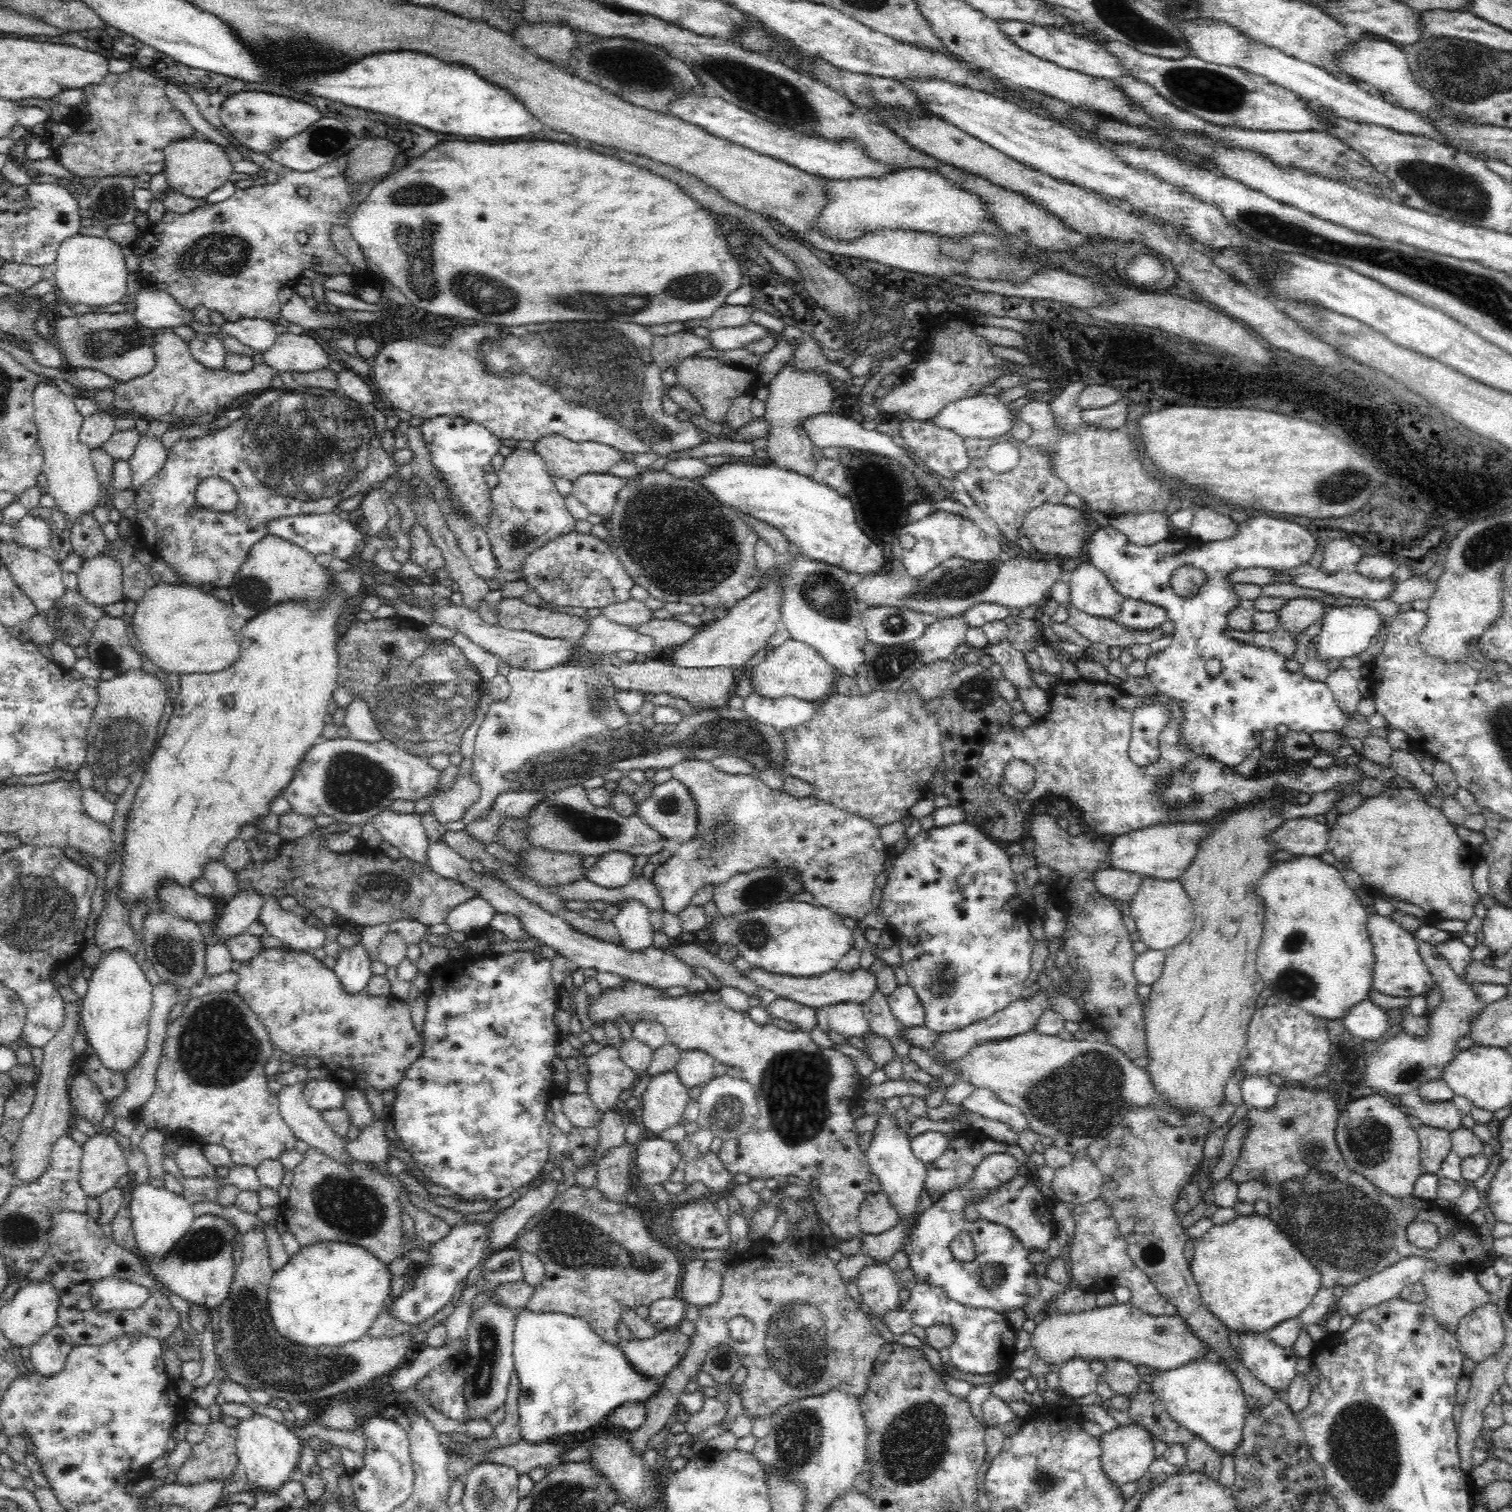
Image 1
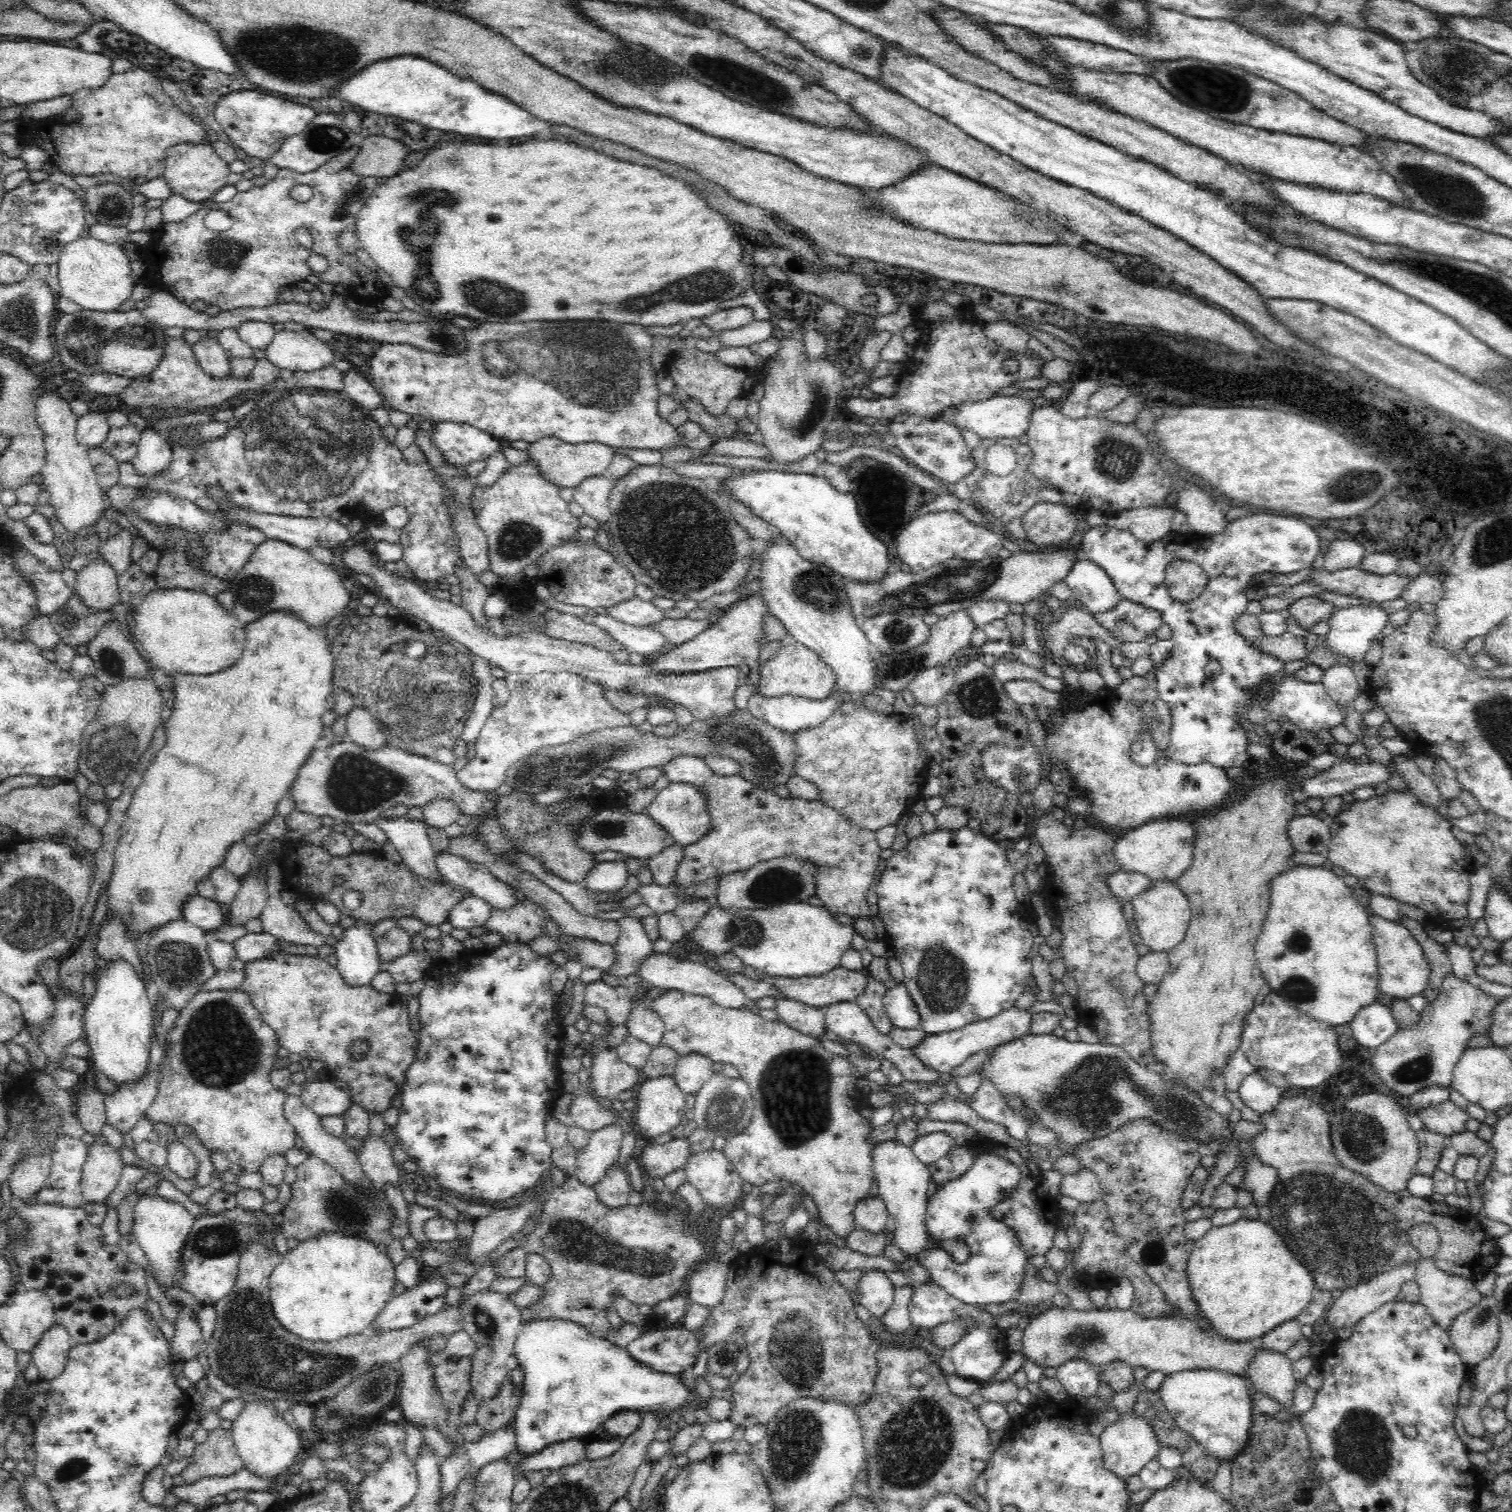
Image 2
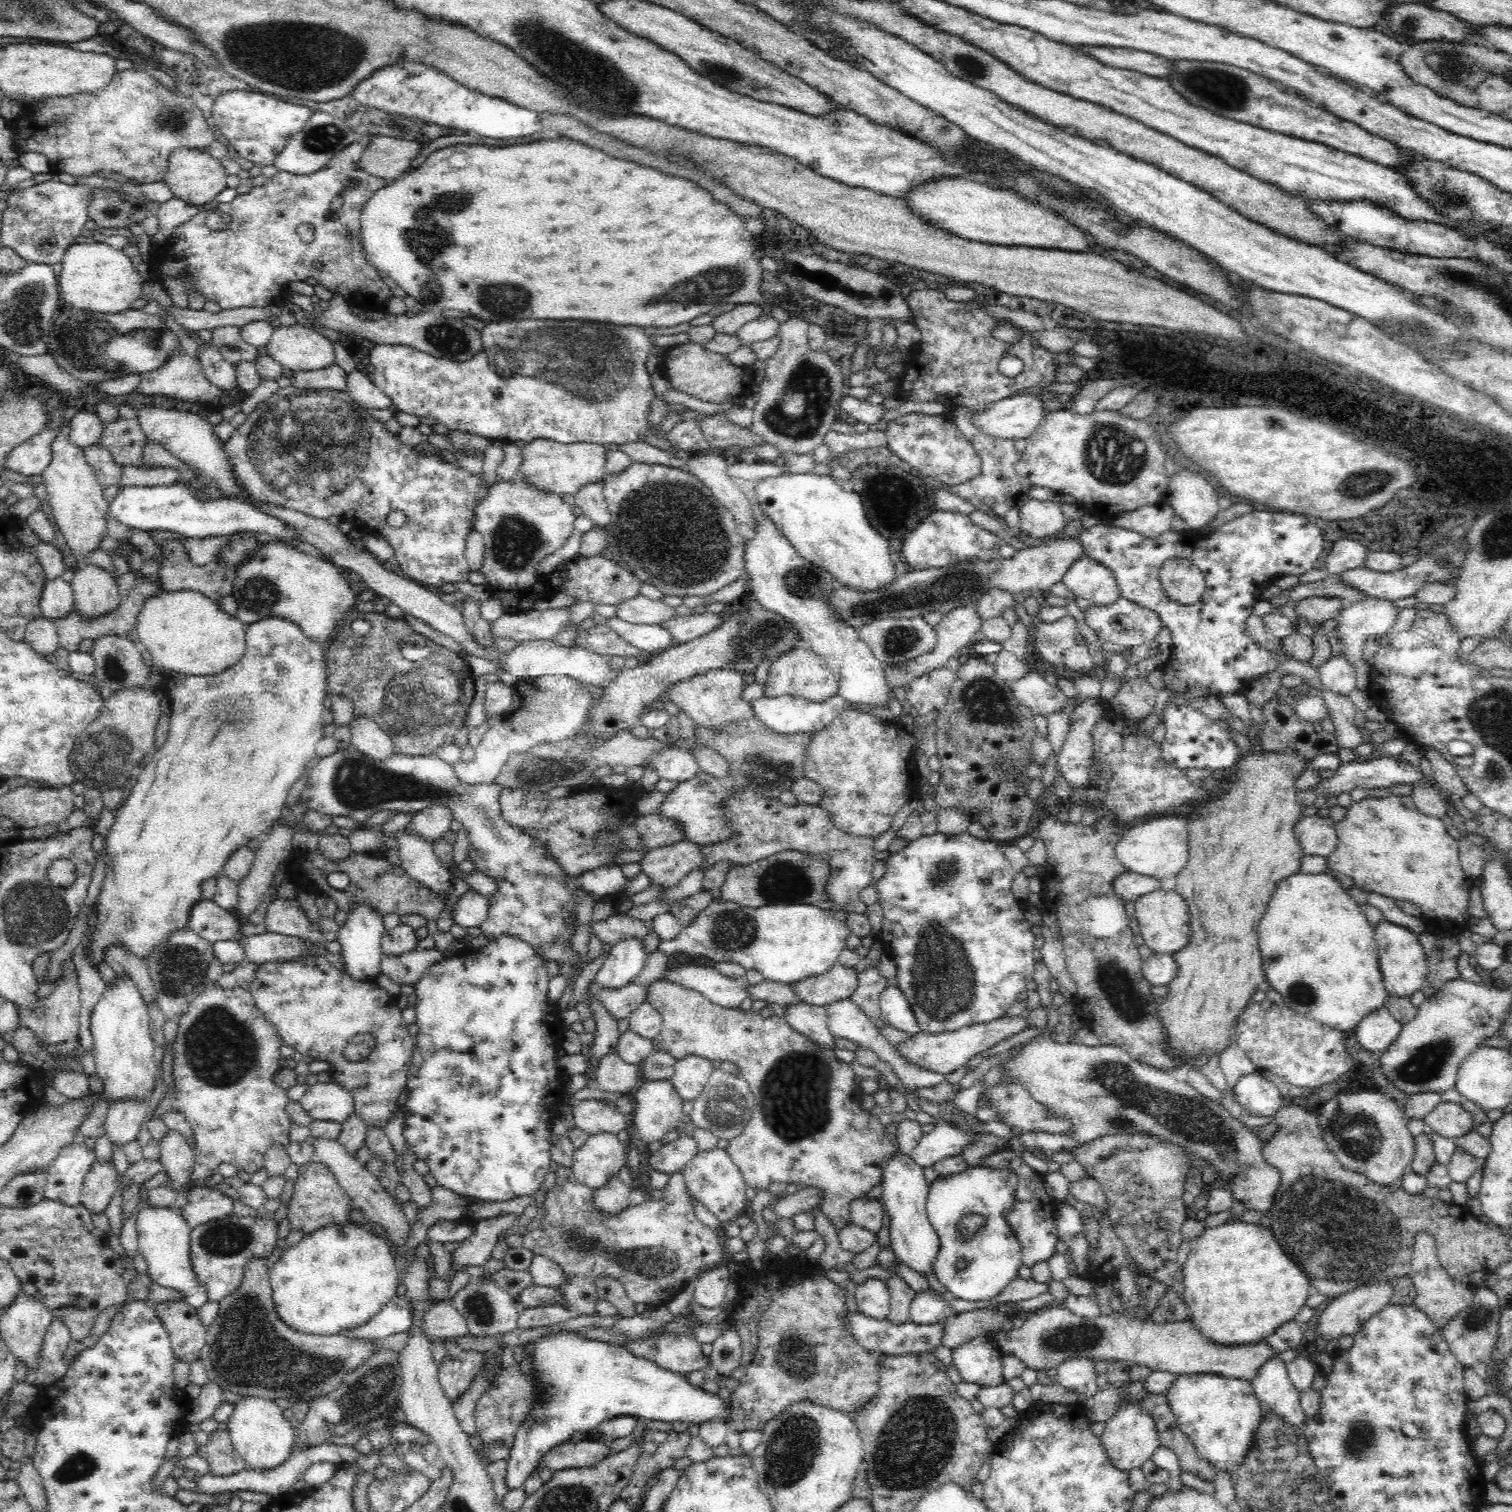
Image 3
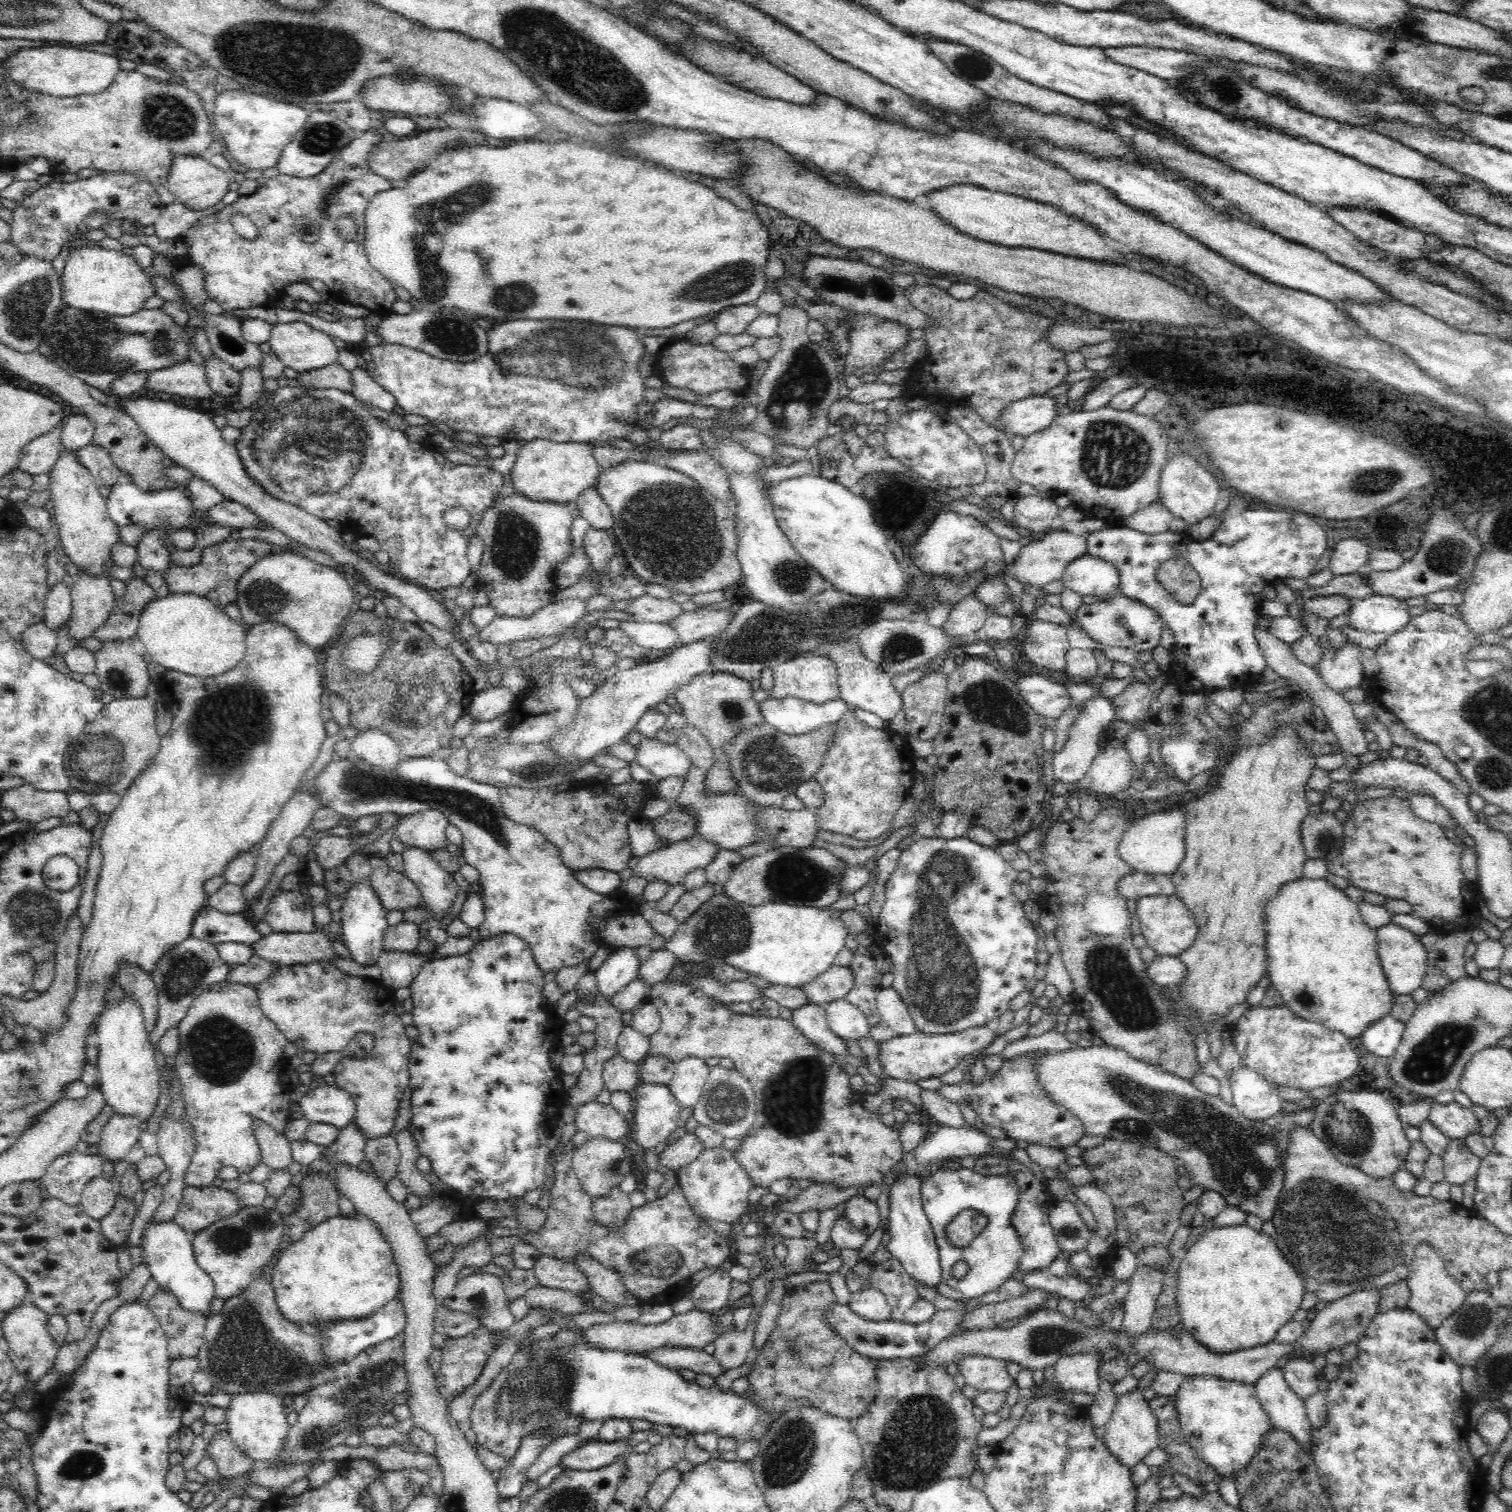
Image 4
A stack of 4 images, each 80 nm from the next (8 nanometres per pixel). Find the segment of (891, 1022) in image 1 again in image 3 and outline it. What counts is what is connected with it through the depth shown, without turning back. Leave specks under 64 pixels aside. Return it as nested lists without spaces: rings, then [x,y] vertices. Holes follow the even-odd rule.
[[[862,958],[855,970],[858,972],[859,983],[850,999],[862,1009],[864,1014],[868,1015],[874,1026],[880,1027],[884,1024],[884,1016],[879,998],[884,989],[888,987],[887,979],[880,976],[879,970],[868,958]]]

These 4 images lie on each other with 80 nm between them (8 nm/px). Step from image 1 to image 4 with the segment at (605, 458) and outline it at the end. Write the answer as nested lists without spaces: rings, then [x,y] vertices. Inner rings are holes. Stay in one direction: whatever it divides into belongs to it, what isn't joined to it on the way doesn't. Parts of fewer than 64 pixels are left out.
[[[534,439],[517,451],[516,464],[512,468],[514,492],[530,500],[551,500],[567,504],[576,501],[584,490],[596,487],[603,470],[593,455],[596,444],[579,442],[555,443],[546,439]]]

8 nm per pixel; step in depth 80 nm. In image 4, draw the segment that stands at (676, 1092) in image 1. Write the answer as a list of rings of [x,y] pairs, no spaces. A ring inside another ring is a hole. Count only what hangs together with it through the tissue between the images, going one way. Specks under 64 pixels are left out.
[[[640,1083],[632,1094],[635,1100],[633,1110],[635,1126],[631,1130],[631,1138],[637,1142],[641,1151],[654,1148],[682,1124],[680,1104],[673,1097],[668,1084]]]

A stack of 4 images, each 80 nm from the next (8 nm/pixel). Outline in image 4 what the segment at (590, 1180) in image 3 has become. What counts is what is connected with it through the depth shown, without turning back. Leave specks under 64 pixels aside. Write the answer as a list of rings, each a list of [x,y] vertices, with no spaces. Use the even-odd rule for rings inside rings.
[[[604,1136],[588,1139],[582,1146],[579,1146],[572,1154],[571,1165],[583,1190],[594,1197],[610,1192],[612,1186],[619,1186],[622,1178],[631,1172],[630,1168],[634,1163],[627,1149],[626,1145]]]

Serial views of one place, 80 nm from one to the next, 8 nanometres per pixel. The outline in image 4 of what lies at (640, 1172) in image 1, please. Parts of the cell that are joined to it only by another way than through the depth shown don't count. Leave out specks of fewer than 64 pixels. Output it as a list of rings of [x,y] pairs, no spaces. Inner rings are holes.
[[[684,1133],[676,1141],[668,1144],[658,1156],[658,1168],[666,1167],[679,1171],[698,1158],[703,1149],[702,1141],[695,1133]]]

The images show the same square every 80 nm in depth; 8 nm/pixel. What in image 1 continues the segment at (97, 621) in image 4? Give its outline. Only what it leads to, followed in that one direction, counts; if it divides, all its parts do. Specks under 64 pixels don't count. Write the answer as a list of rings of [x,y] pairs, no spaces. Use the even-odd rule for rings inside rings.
[[[108,554],[85,559],[74,578],[76,590],[90,604],[103,607],[105,604],[125,601],[123,568]]]

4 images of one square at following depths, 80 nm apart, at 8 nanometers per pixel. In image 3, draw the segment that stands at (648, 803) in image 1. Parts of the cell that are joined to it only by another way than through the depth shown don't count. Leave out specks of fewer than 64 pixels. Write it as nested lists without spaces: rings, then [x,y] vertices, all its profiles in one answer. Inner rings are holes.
[[[700,773],[697,777],[678,783],[666,793],[657,813],[683,830],[684,842],[698,846],[714,845],[714,842],[724,841],[733,834],[720,807],[720,802],[730,794],[730,786],[729,777],[717,779],[708,773]]]

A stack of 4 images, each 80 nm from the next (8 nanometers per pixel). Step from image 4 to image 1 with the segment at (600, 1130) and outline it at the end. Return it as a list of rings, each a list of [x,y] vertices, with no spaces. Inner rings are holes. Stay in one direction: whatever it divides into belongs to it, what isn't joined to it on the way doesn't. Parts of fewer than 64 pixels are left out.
[[[563,1092],[561,1093],[561,1099],[564,1115],[572,1126],[578,1129],[594,1126],[600,1120],[600,1116],[603,1116],[594,1107],[588,1093]]]

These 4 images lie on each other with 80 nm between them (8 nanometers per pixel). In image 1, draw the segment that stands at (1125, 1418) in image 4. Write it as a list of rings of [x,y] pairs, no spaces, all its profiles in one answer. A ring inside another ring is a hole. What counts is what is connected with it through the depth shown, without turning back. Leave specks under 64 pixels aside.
[[[1138,1424],[1124,1425],[1100,1438],[1101,1467],[1118,1487],[1138,1482],[1152,1464],[1151,1434]]]

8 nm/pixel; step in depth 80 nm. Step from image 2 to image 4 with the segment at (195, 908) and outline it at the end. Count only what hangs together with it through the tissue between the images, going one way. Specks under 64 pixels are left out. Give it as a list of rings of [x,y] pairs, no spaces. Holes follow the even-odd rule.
[[[206,904],[194,916],[191,934],[212,944],[238,942],[252,944],[260,940],[254,923],[245,913],[224,914]]]

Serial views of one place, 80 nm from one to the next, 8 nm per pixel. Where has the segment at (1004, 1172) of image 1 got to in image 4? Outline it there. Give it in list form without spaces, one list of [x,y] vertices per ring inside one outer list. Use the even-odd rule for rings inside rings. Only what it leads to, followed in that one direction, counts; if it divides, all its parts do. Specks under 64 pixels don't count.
[[[962,1167],[960,1170],[938,1169],[928,1178],[922,1178],[921,1191],[923,1209],[931,1222],[933,1233],[939,1246],[940,1276],[942,1282],[958,1290],[965,1299],[979,1299],[993,1290],[999,1289],[1019,1268],[1024,1249],[1010,1224],[1010,1214],[1014,1212],[1019,1198],[1019,1188],[1014,1174],[982,1175],[974,1169]],[[972,1209],[987,1218],[986,1228],[964,1248],[954,1246],[948,1240],[946,1227],[957,1214]],[[956,1262],[966,1262],[968,1271],[963,1278],[952,1275]]]

